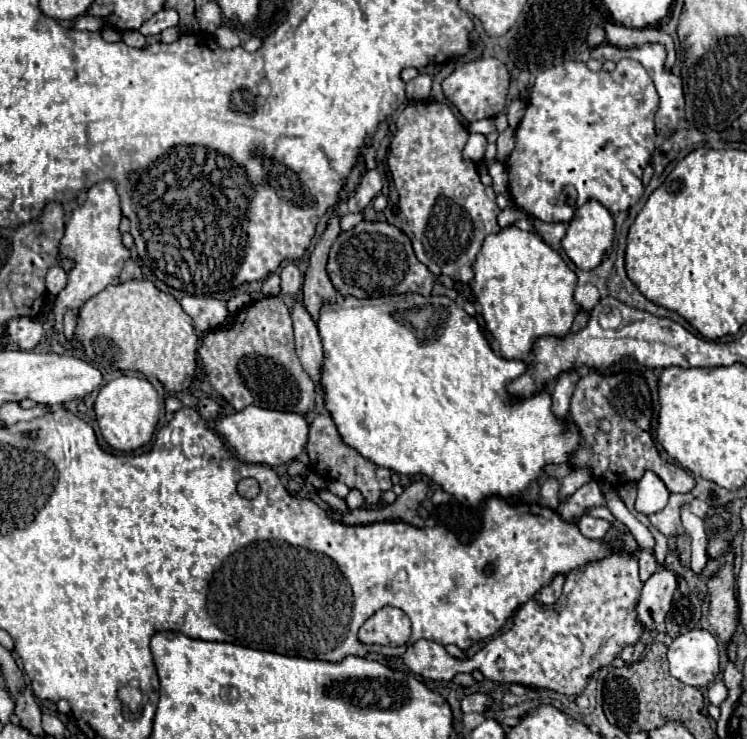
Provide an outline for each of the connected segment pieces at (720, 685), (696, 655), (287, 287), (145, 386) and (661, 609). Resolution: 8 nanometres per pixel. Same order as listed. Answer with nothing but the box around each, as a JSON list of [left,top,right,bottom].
[[708,682,728,706],[668,630,718,686],[280,262,302,296],[94,376,160,452],[636,570,678,632]]

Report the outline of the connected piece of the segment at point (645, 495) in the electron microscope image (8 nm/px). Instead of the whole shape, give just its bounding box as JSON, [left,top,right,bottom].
[636,472,670,516]

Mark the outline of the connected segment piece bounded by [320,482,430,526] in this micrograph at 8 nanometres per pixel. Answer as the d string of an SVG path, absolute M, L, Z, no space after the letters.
M414 482L412 486L408 486L394 504L390 506L382 506L382 508L358 508L358 510L348 510L344 506L344 500L334 496L328 490L320 492L320 498L330 504L332 508L336 508L342 514L342 520L348 522L349 525L366 525L372 522L408 522L412 526L424 526L424 522L420 522L420 514L418 514L418 506L424 502L424 498L428 496L430 484L428 482Z

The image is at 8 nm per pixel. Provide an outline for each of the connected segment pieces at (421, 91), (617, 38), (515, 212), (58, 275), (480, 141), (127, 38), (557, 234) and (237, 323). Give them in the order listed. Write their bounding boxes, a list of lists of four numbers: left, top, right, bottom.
[[406,74,432,102],[606,24,674,64],[498,208,524,228],[46,268,68,294],[462,134,486,162],[122,30,146,48],[532,218,566,248],[198,296,316,416]]

